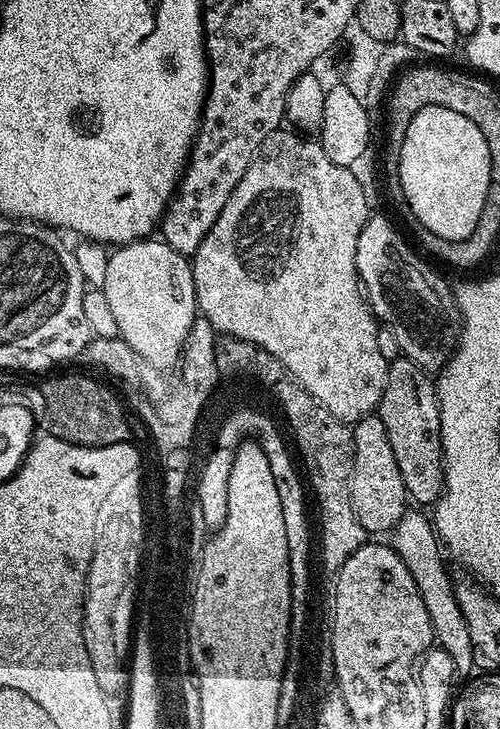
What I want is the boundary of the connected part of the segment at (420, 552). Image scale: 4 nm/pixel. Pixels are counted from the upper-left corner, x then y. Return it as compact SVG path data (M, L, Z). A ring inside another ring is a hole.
M415 510L405 512L390 533L390 547L398 554L398 558L402 558L402 562L406 562L406 570L410 570L414 586L418 586L418 594L422 594L426 614L430 614L435 643L448 652L457 673L470 671L472 660L474 661L470 630L466 630L466 618L462 618L462 610L458 606L454 579L452 580L447 566L444 565L446 556L431 519Z

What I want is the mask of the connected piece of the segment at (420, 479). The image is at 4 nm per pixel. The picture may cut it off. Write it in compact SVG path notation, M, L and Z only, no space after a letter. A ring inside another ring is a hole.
M397 358L391 361L388 365L386 386L382 390L378 414L382 418L382 426L386 426L386 438L390 438L390 450L394 450L398 471L402 474L402 482L409 497L415 503L417 500L420 504L435 505L444 492L444 451L440 437L440 407L433 377L413 360Z

